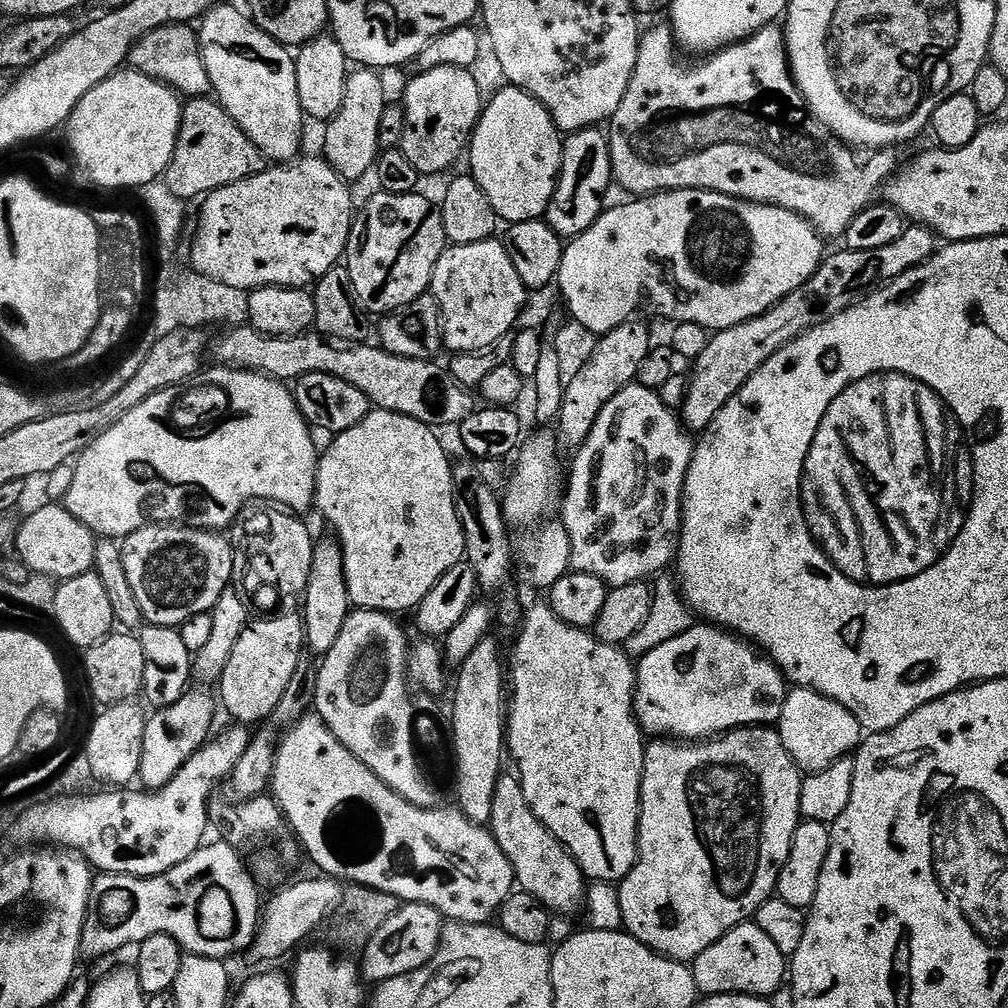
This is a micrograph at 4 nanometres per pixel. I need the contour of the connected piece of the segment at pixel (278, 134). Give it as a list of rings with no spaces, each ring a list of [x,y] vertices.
[[[228,2],[212,9],[198,24],[198,39],[202,62],[212,83],[212,92],[226,114],[240,127],[242,134],[258,146],[265,161],[279,166],[289,163],[301,155],[300,143],[304,140],[306,117],[298,102],[298,78],[293,53],[278,43],[270,34],[263,32],[243,11],[231,8]]]

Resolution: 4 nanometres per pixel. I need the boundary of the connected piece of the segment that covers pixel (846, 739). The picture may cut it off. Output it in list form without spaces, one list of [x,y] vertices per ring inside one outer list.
[[[793,687],[789,691],[782,706],[778,731],[790,758],[804,774],[826,770],[826,766],[830,766],[835,760],[841,760],[844,756],[849,755],[862,740],[862,729],[858,718],[854,718],[854,714],[850,714],[850,710],[846,710],[846,706],[842,706],[809,688]]]

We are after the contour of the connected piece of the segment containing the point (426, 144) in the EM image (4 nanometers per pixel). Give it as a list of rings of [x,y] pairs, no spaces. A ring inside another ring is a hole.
[[[442,67],[425,72],[417,71],[416,77],[404,88],[404,133],[398,148],[420,173],[421,177],[428,178],[435,172],[444,172],[460,155],[465,155],[472,139],[472,132],[480,121],[482,111],[482,97],[480,95],[479,79],[469,69]]]

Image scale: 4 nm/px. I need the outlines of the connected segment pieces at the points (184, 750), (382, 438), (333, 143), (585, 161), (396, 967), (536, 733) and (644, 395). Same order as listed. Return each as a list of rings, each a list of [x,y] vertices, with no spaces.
[[[189,687],[172,706],[155,709],[147,717],[142,738],[142,762],[140,763],[139,783],[145,789],[155,790],[164,788],[178,774],[184,765],[197,752],[203,748],[210,739],[208,731],[212,728],[212,719],[218,712],[218,700],[215,695],[207,692],[207,687]]]
[[[376,408],[369,411],[368,416],[358,426],[350,426],[350,430],[339,433],[336,440],[328,449],[323,449],[316,466],[316,499],[314,501],[315,511],[320,511],[324,515],[324,520],[333,528],[335,539],[340,545],[340,550],[344,555],[344,573],[346,574],[346,586],[348,596],[357,609],[369,612],[386,612],[397,614],[396,612],[411,613],[415,610],[422,598],[434,590],[434,586],[447,571],[450,571],[455,564],[461,563],[465,559],[464,554],[464,531],[462,522],[458,518],[456,509],[456,484],[452,479],[453,461],[448,461],[448,456],[444,453],[444,448],[440,445],[440,440],[429,425],[418,422],[409,416],[403,416],[397,412],[387,412],[384,408]]]
[[[356,70],[349,75],[342,106],[333,120],[327,121],[324,132],[323,159],[343,180],[355,182],[373,171],[377,156],[382,149],[379,144],[378,126],[382,122],[382,110],[386,103],[384,84],[372,70]]]
[[[599,127],[573,132],[564,140],[564,157],[554,198],[546,213],[546,223],[561,238],[580,236],[605,211],[604,195],[613,183],[608,138]]]
[[[424,903],[401,905],[398,914],[385,923],[361,949],[358,967],[361,981],[368,986],[375,986],[390,978],[413,973],[428,964],[437,952],[443,932],[444,917],[432,906]]]
[[[544,602],[534,605],[529,612],[527,609],[523,613],[515,636],[516,645],[512,648],[512,670],[510,666],[510,699],[506,704],[506,752],[509,757],[513,756],[516,759],[515,771],[522,786],[522,794],[530,810],[534,810],[541,824],[545,824],[552,831],[552,835],[558,838],[558,842],[564,845],[567,852],[576,859],[576,865],[589,881],[615,885],[626,879],[630,870],[636,865],[636,831],[640,828],[640,782],[644,769],[646,736],[641,732],[632,711],[632,694],[636,684],[633,661],[617,645],[604,644],[601,640],[597,640],[591,631],[572,628],[569,624],[562,623],[554,614],[554,610]]]
[[[635,382],[627,384],[622,390],[618,390],[618,394],[614,394],[614,398],[610,398],[610,402],[606,402],[606,406],[602,406],[602,414],[598,414],[598,422],[594,422],[586,442],[580,448],[575,449],[574,456],[576,456],[576,461],[573,462],[572,473],[568,476],[568,493],[564,496],[564,520],[562,520],[562,526],[570,538],[571,571],[592,574],[594,578],[598,578],[612,588],[621,588],[627,584],[638,584],[663,573],[660,571],[667,564],[669,567],[673,563],[678,547],[680,518],[686,491],[684,483],[688,480],[688,471],[691,468],[693,471],[694,468],[694,440],[686,431],[679,415],[662,403],[659,391]]]

